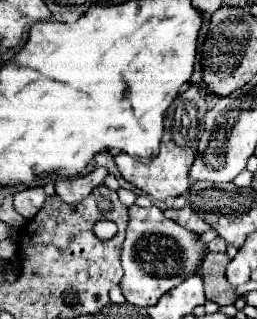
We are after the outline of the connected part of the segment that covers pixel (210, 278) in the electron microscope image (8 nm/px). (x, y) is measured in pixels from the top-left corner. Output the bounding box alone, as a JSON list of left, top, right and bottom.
[200,253,240,303]

